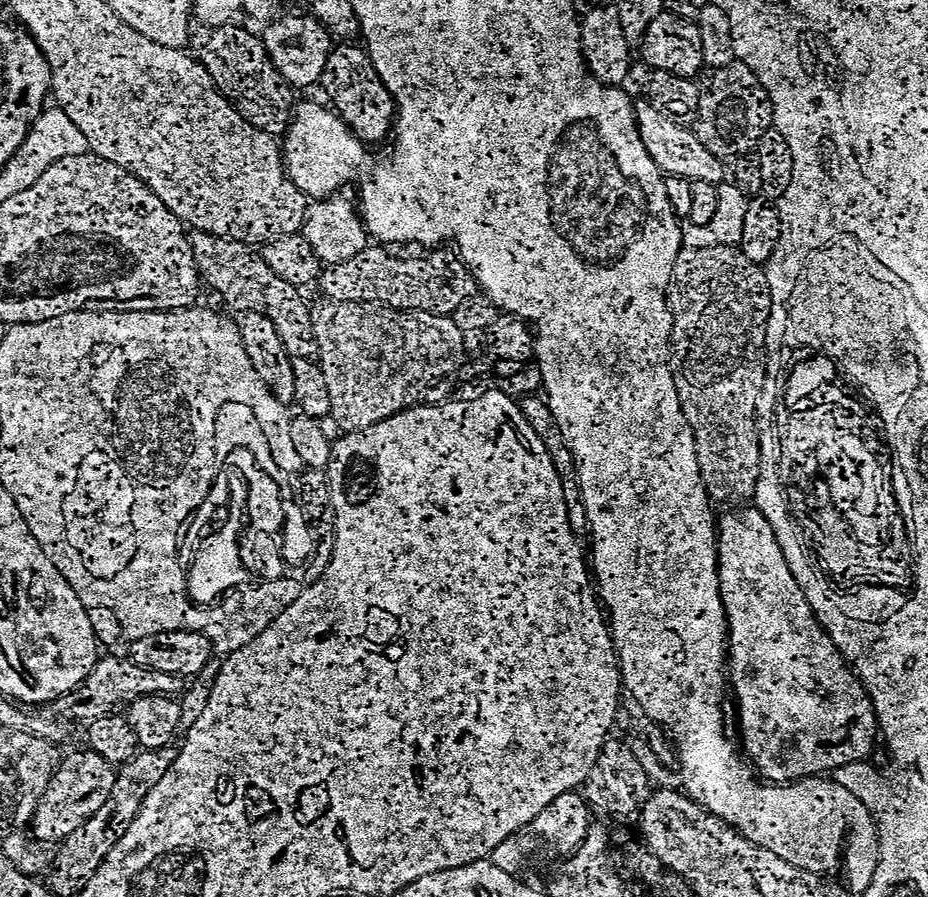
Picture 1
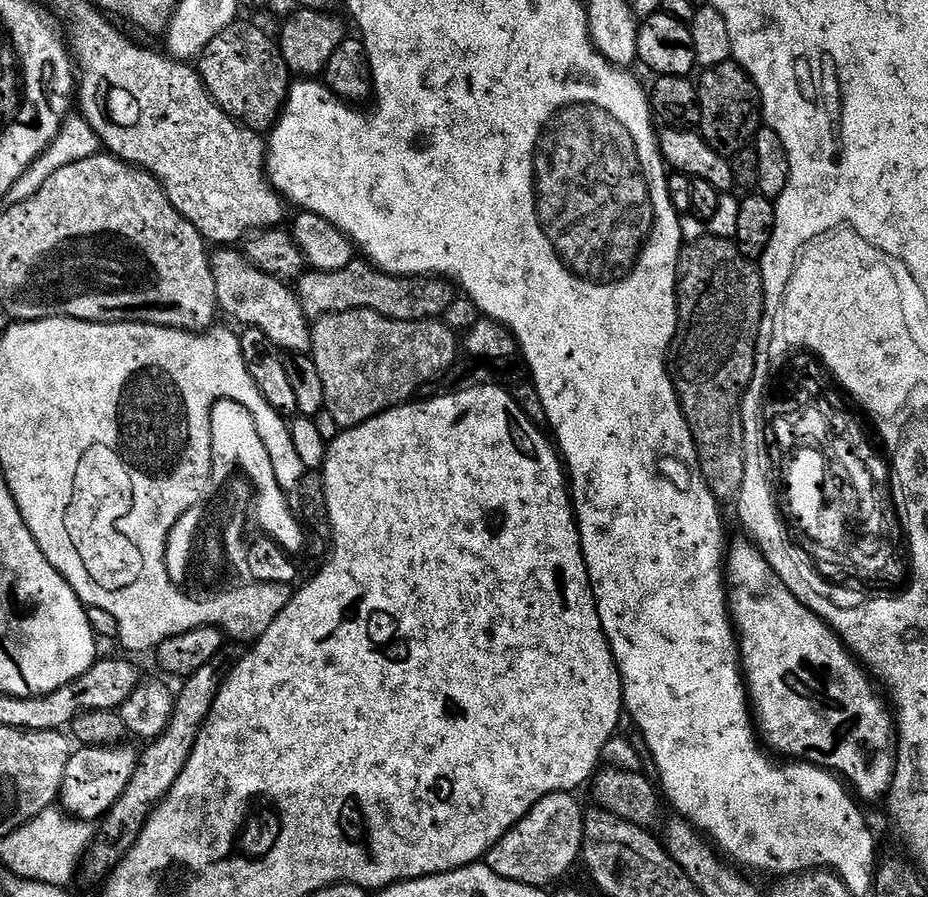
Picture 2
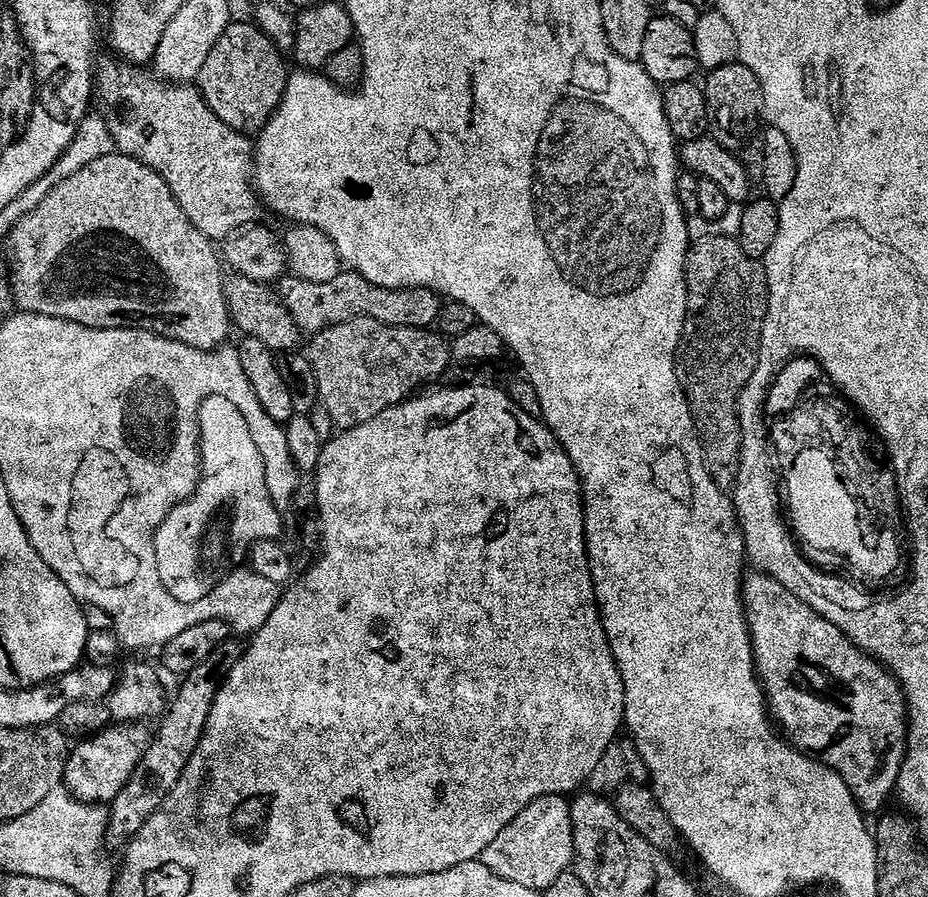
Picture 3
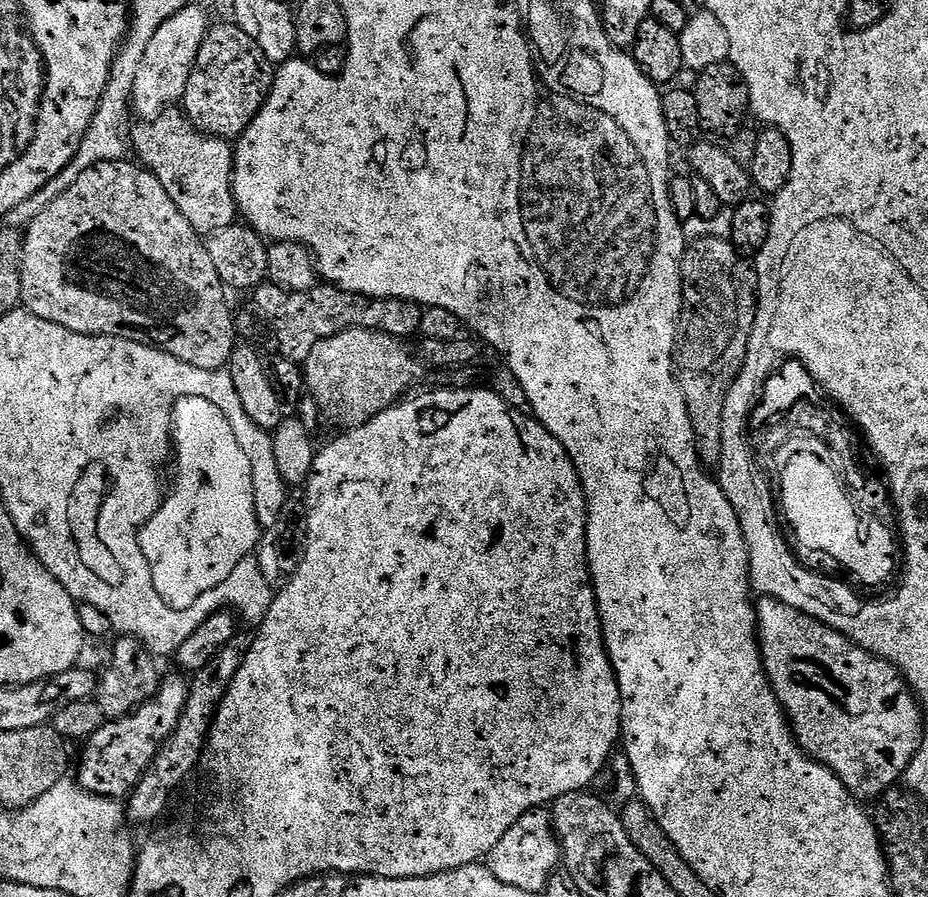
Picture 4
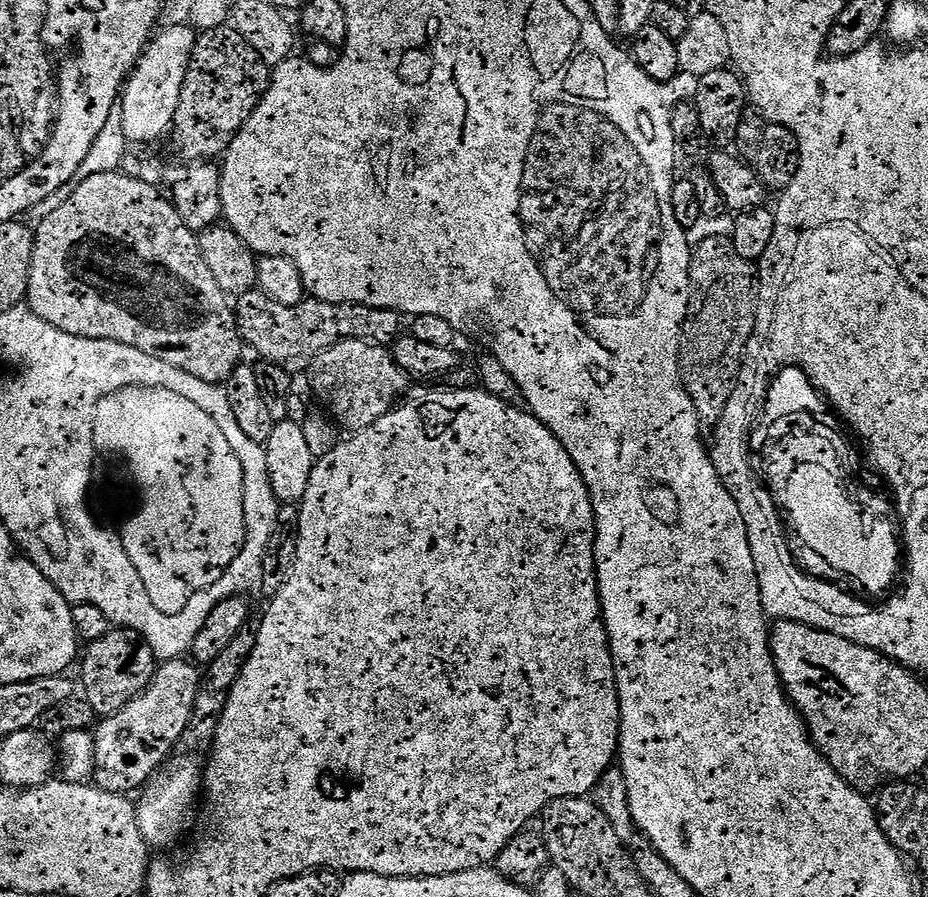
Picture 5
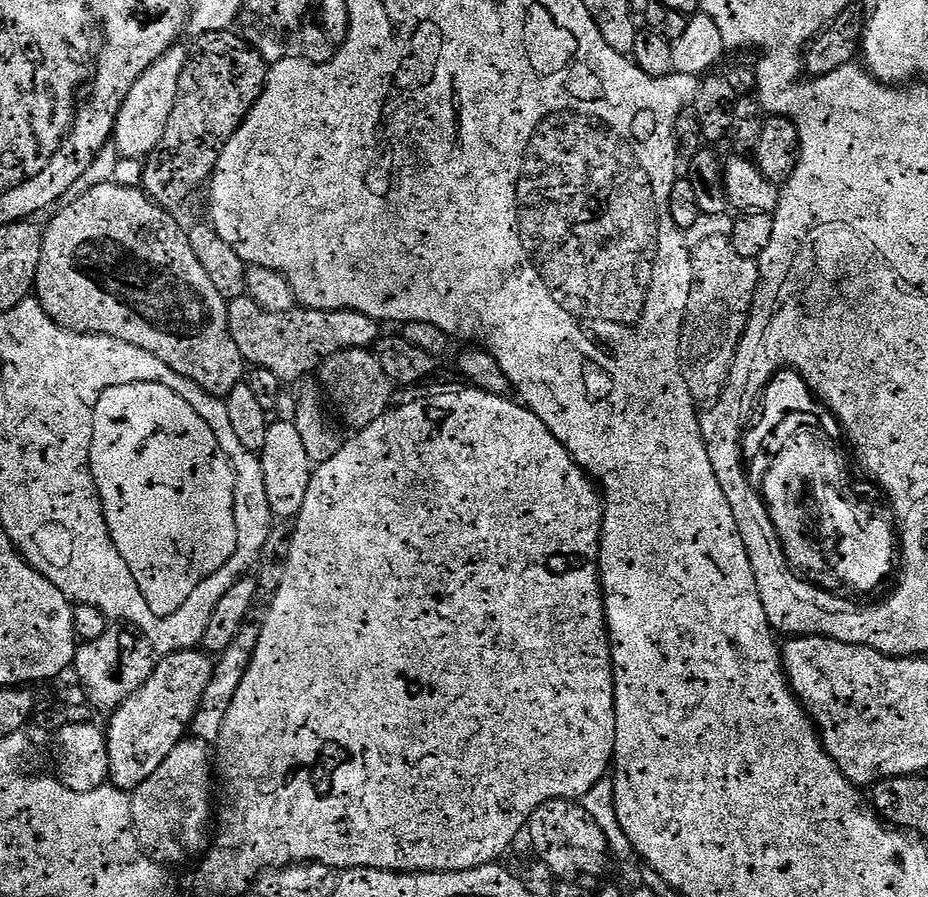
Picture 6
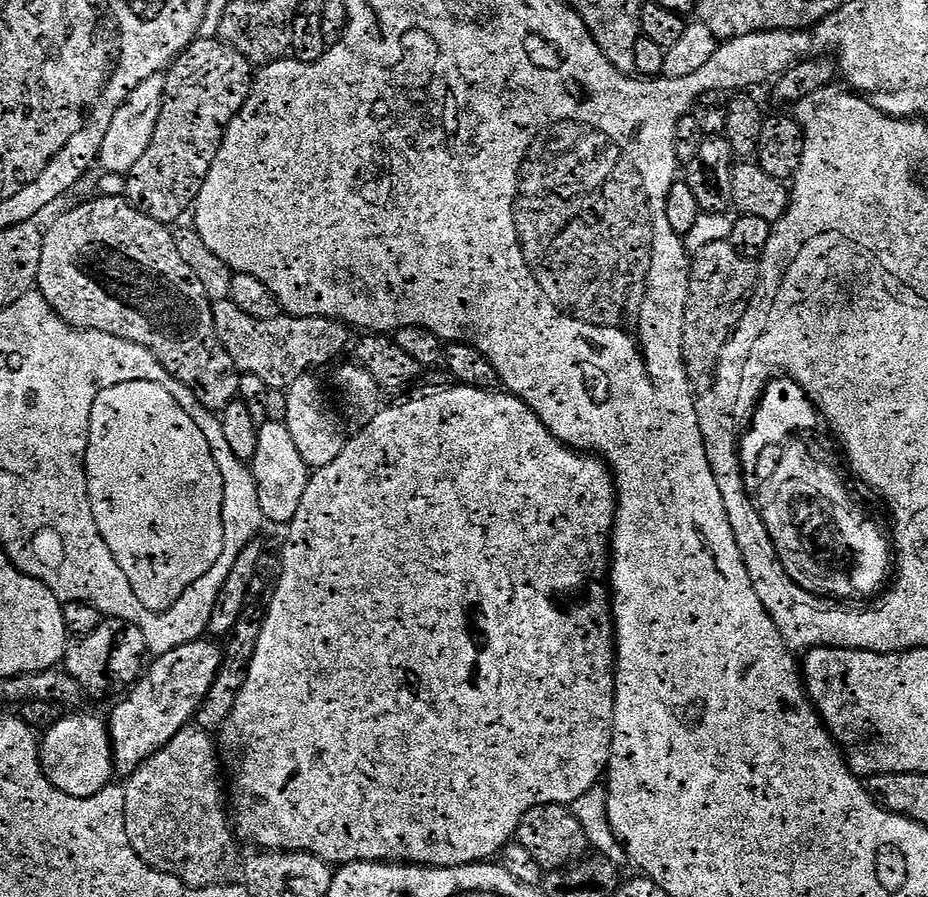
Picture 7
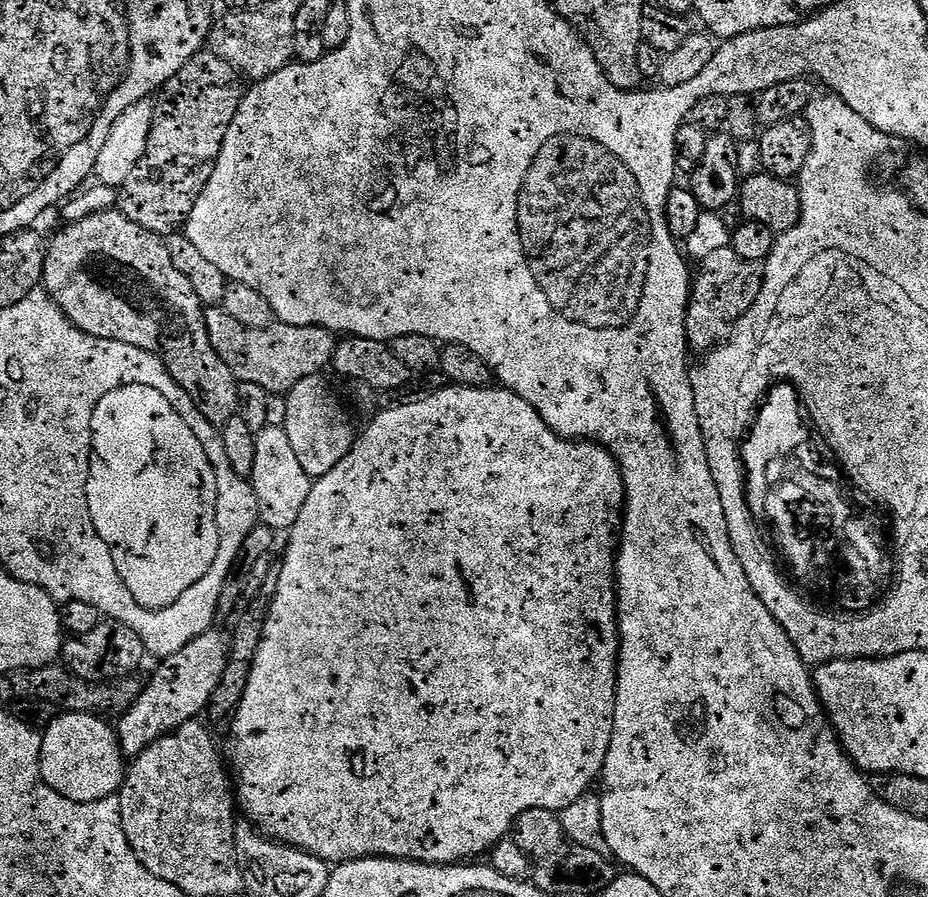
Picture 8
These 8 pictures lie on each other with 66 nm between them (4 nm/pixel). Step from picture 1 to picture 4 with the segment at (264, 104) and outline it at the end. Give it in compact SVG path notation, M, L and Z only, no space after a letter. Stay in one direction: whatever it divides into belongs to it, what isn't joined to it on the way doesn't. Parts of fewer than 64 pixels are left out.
M235 23L209 27L208 35L198 50L182 99L189 120L209 136L238 138L268 100L276 83L276 68L258 46L258 42Z

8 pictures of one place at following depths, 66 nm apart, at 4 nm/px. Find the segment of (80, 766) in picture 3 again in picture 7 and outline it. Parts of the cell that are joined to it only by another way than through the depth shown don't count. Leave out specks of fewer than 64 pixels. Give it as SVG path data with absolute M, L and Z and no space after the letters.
M201 638L193 643L187 643L186 646L176 647L172 651L168 651L162 656L155 657L151 663L147 665L146 671L141 675L140 679L136 681L135 684L131 685L127 689L124 701L117 706L116 709L112 712L112 717L107 717L106 723L108 725L108 735L112 737L112 762L117 773L121 772L121 777L127 778L135 774L139 768L144 765L145 762L151 758L158 750L162 750L162 746L166 746L166 742L170 742L170 738L174 738L174 734L178 734L183 730L183 728L189 727L196 719L196 711L202 706L202 702L206 698L206 694L210 690L210 686L214 686L214 678L220 672L220 667L223 664L224 652L223 649L220 649L214 644L215 641L209 640L206 638Z

